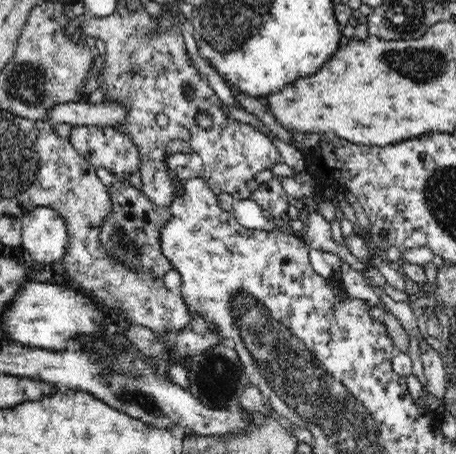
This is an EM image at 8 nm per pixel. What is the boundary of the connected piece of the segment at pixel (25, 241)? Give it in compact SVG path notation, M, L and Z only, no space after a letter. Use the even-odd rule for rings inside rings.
M37 207L20 218L21 247L36 263L56 263L66 255L68 227L60 214L50 207Z

